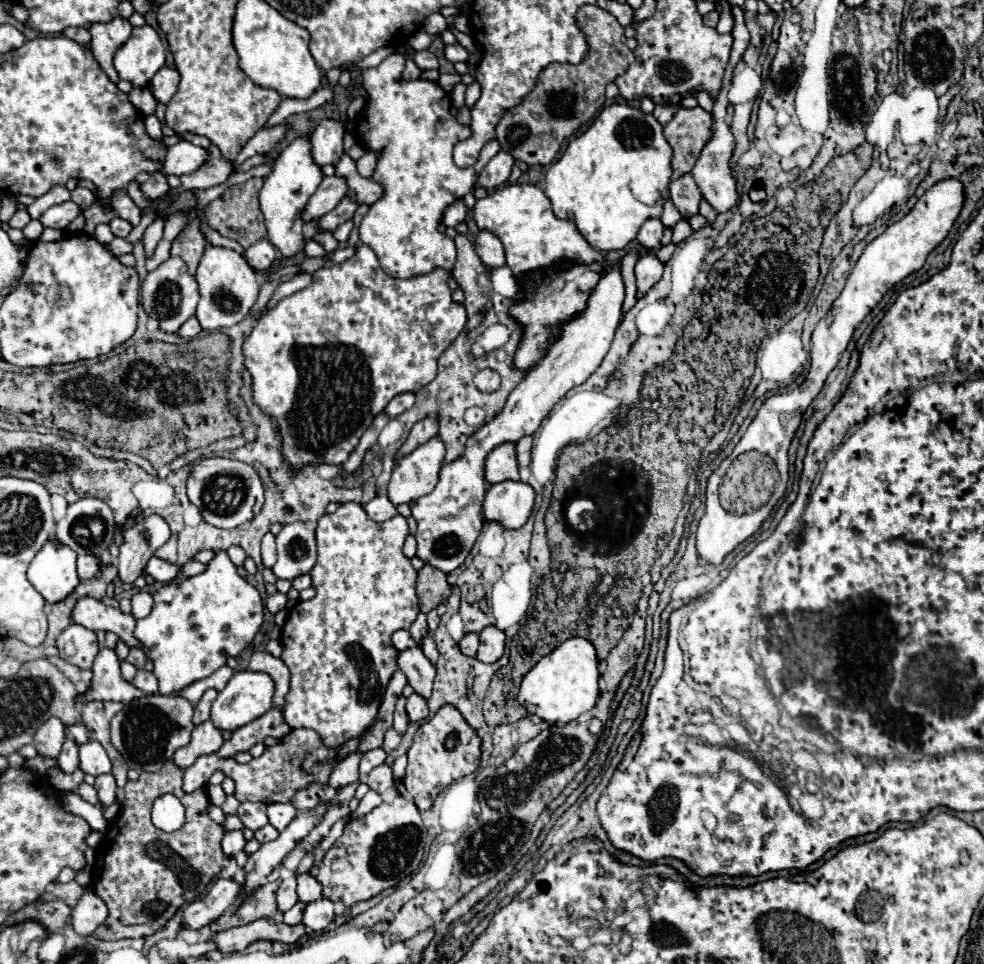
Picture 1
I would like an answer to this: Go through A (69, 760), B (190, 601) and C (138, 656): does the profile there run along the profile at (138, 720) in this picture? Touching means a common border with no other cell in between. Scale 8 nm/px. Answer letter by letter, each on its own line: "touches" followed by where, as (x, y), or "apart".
A: apart
B: touches (164, 694)
C: apart

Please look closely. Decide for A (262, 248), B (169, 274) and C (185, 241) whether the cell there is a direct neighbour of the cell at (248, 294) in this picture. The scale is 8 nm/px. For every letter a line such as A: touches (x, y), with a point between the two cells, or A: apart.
A: touches (250, 266)
B: touches (199, 293)
C: touches (200, 258)

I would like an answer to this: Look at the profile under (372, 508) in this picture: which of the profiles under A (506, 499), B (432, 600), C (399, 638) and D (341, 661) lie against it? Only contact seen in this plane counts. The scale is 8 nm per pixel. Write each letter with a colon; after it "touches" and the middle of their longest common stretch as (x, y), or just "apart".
A: apart
B: apart
C: apart
D: touches (374, 519)

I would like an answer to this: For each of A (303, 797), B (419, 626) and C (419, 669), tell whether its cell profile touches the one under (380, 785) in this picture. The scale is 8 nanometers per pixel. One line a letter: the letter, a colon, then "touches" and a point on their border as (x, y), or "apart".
A: apart
B: apart
C: apart

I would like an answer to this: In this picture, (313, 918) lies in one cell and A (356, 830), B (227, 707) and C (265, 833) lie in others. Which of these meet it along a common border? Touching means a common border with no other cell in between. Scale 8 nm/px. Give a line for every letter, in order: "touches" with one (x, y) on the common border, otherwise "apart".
A: touches (330, 899)
B: apart
C: apart

